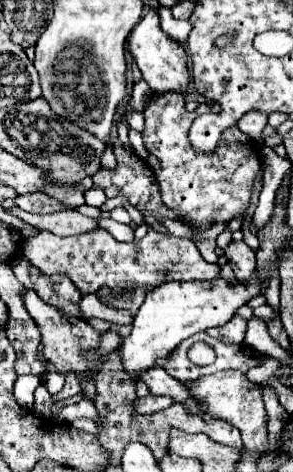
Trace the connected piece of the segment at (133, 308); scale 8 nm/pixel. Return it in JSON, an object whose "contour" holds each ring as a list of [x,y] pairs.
{"contour":[[[147,225],[147,227],[149,227],[147,235],[143,239],[133,239],[131,243],[117,243],[113,239],[113,235],[105,229],[93,229],[89,233],[81,233],[81,235],[73,235],[73,237],[57,237],[51,231],[39,231],[37,235],[23,241],[23,255],[47,275],[67,275],[83,295],[95,293],[103,285],[121,291],[125,285],[135,283],[134,287],[127,287],[119,297],[113,297],[106,303],[111,308],[128,310],[132,318],[145,299],[145,287],[147,285],[157,287],[163,281],[197,281],[197,279],[205,281],[205,279],[215,279],[215,277],[221,275],[221,265],[219,263],[207,263],[201,257],[199,249],[195,247],[195,243],[191,239],[179,239],[171,233],[155,231],[151,225]]]}

